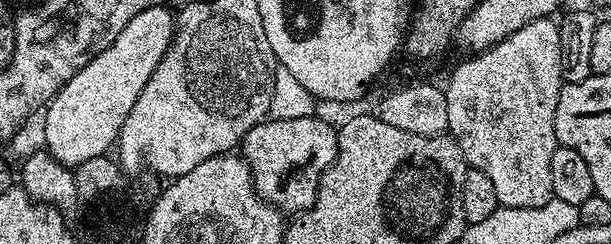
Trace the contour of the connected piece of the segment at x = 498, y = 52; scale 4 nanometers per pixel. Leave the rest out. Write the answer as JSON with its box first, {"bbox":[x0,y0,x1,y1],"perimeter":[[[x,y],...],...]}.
{"bbox":[445,18,563,207],"perimeter":[[[554,18],[535,19],[529,25],[517,29],[508,39],[502,39],[495,43],[487,51],[480,51],[467,57],[464,63],[455,67],[451,80],[445,83],[447,92],[447,104],[449,105],[449,125],[447,131],[461,149],[461,153],[467,158],[468,164],[474,170],[483,171],[489,181],[493,181],[493,190],[497,192],[497,201],[500,207],[540,207],[548,203],[552,196],[551,178],[549,177],[549,161],[553,161],[553,153],[557,146],[555,138],[555,110],[559,100],[559,89],[563,86],[563,54],[561,53],[561,41],[559,40],[559,23]]]}

